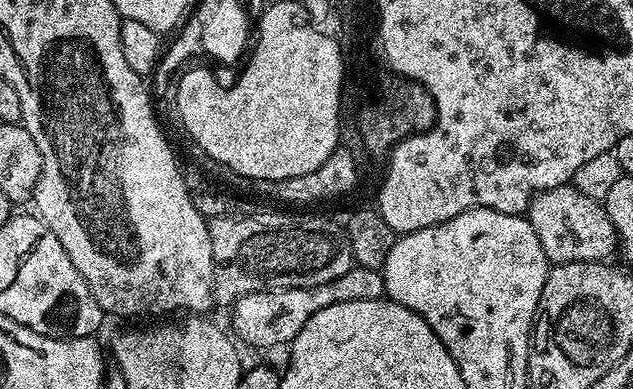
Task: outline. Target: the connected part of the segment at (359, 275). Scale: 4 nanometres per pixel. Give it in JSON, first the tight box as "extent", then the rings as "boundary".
{"extent":[231,267,384,349],"boundary":[[[353,267],[337,279],[312,289],[272,289],[266,293],[250,293],[236,300],[231,313],[234,336],[247,345],[267,349],[270,345],[283,345],[295,340],[305,323],[317,311],[333,303],[353,303],[354,301],[378,301],[384,296],[383,275],[378,269]]]}

